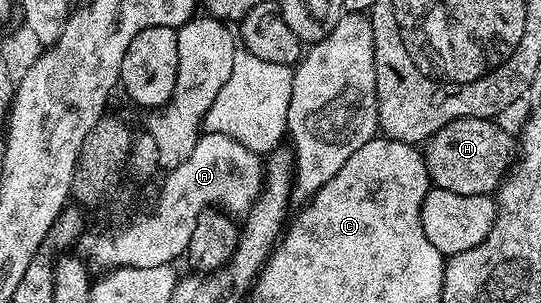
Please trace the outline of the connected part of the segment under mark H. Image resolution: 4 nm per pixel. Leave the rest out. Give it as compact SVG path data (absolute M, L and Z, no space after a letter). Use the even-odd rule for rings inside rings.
M461 117L457 121L449 121L433 137L422 144L423 159L427 162L427 172L434 186L449 189L449 193L462 195L491 195L498 192L499 184L507 178L516 158L517 143L503 127L498 127L495 119L482 119L481 117Z

